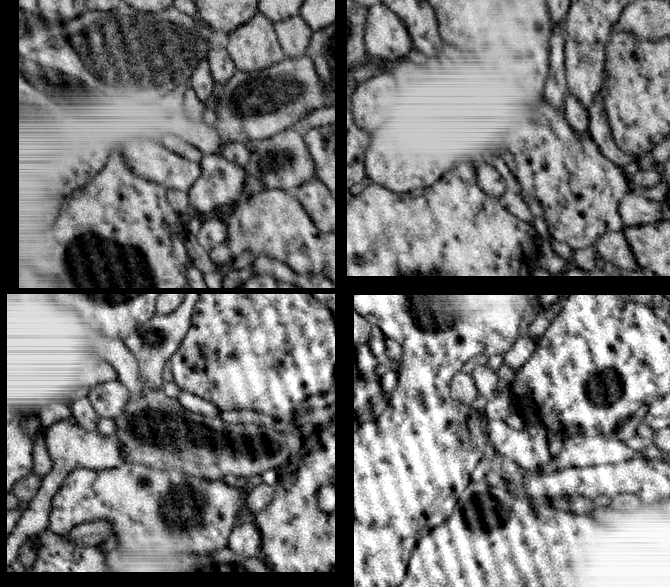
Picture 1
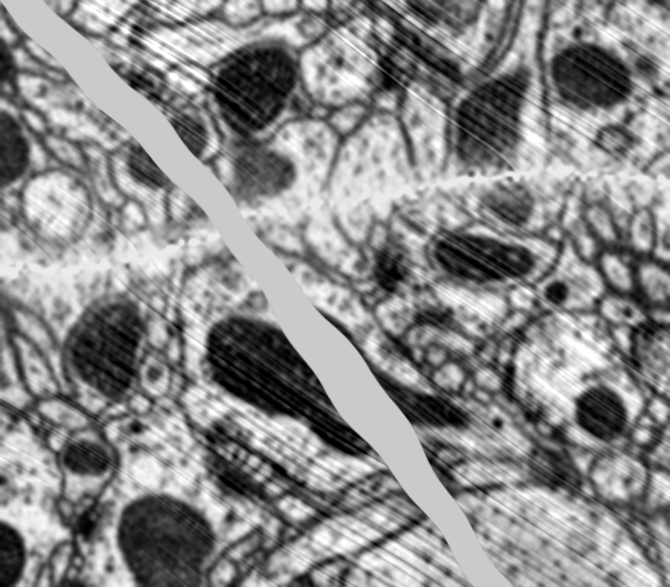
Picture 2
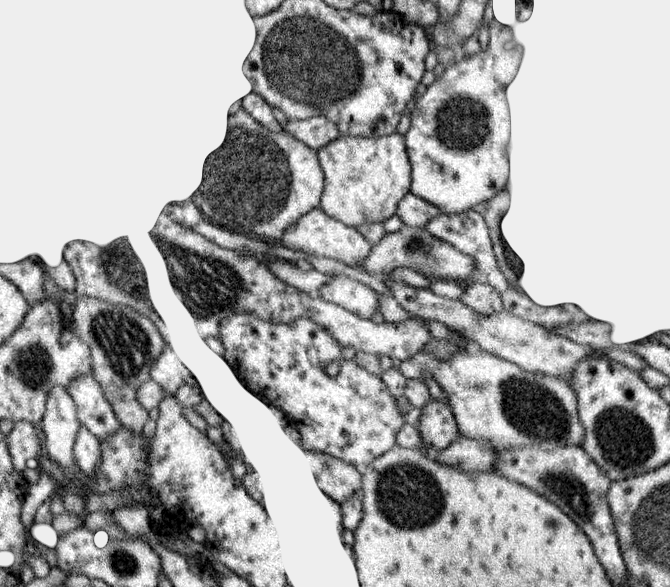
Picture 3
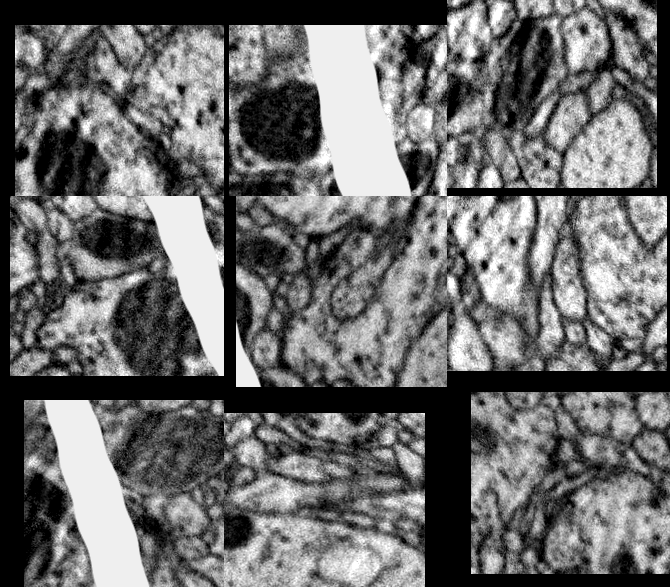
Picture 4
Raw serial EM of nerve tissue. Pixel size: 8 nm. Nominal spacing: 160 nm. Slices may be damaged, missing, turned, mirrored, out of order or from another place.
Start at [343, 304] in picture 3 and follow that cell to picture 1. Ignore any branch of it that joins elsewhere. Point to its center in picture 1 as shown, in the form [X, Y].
[325, 213]

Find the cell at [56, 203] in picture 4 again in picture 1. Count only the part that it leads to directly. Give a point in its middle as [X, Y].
[108, 400]

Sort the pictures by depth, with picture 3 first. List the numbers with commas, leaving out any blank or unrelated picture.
3, 2, 4, 1

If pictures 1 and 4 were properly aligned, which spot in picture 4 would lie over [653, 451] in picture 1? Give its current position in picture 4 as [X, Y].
[415, 461]

